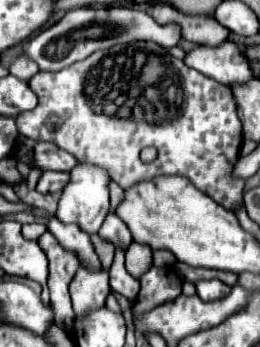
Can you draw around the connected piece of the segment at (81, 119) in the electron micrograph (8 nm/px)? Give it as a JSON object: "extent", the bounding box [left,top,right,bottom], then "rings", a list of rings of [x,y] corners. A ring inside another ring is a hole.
{"extent":[16,42,244,210],"rings":[[[154,42],[116,44],[114,48],[98,50],[86,60],[74,62],[60,72],[38,72],[28,84],[38,96],[38,106],[16,116],[18,132],[22,136],[56,142],[60,148],[72,152],[78,162],[92,162],[106,168],[112,180],[116,180],[116,184],[124,190],[138,182],[152,180],[154,176],[181,175],[228,210],[234,210],[242,202],[244,180],[232,178],[232,168],[238,160],[242,142],[232,88],[188,68],[162,46]],[[146,146],[154,146],[158,150],[158,156],[150,164],[140,160],[140,150]]]}

